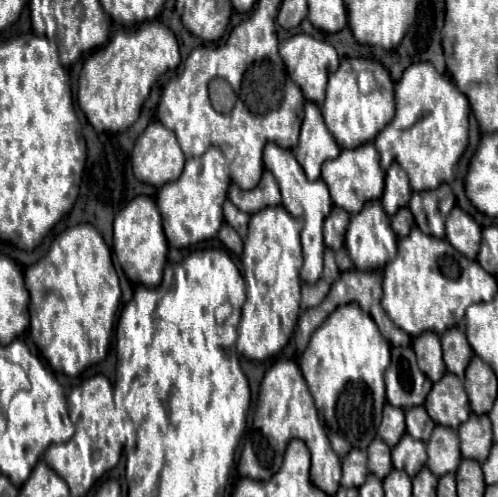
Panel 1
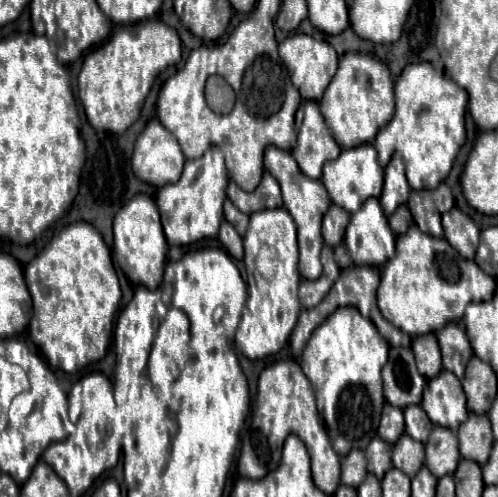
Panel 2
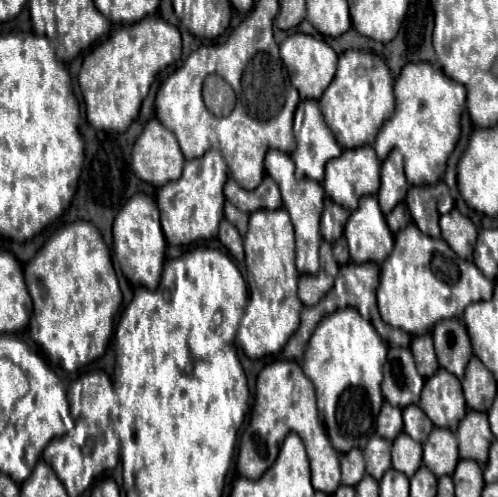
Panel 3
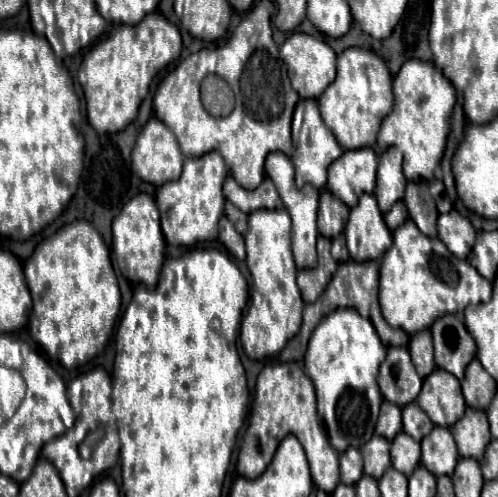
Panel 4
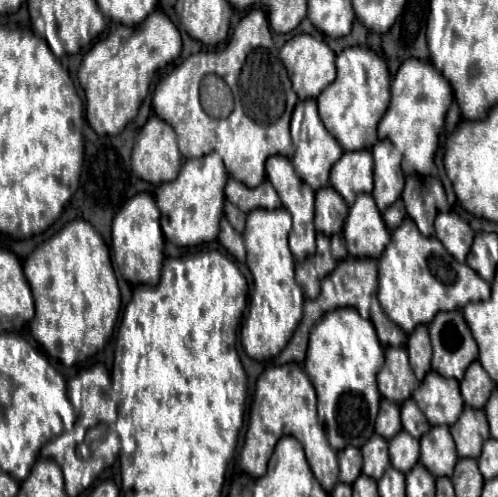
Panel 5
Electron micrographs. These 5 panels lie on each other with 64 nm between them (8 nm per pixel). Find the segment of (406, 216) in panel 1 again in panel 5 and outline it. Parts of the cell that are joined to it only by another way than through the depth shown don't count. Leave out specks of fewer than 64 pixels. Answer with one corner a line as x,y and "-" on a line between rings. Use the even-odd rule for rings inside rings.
396,200
396,204
392,204
388,210
384,210
382,216
384,216
386,226
388,226
390,230
394,230
394,228
404,220
404,216
406,216
406,210
404,210
402,200

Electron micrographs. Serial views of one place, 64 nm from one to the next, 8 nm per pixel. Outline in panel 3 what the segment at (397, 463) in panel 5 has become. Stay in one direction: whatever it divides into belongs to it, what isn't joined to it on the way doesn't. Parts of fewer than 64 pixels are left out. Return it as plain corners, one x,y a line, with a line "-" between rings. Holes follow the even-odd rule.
400,432
400,436
392,442
392,468
412,478
416,468
420,468
420,464
422,464
422,444
412,440
406,432

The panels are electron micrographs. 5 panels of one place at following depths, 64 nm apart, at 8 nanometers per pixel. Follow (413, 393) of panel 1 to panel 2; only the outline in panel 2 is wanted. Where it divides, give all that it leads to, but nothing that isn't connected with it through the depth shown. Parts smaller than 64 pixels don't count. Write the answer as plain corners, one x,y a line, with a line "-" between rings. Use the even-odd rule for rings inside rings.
390,350
388,364
382,370
384,396
392,406
406,408
410,404
420,404
424,390
424,376
418,374
412,350

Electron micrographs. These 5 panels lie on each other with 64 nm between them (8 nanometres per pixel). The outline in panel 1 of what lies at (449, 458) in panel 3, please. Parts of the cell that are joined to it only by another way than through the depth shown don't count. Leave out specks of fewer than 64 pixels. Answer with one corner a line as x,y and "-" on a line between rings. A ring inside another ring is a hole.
436,426
428,440
428,462
426,466
434,476
456,472
460,466
460,440
452,428

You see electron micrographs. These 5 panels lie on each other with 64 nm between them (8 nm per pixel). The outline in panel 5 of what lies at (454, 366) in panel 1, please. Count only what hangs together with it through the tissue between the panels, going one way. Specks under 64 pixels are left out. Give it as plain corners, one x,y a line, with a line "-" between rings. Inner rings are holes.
438,312
432,324
428,324
432,340
432,370
462,380
466,368
478,358
476,342
464,322
462,312

